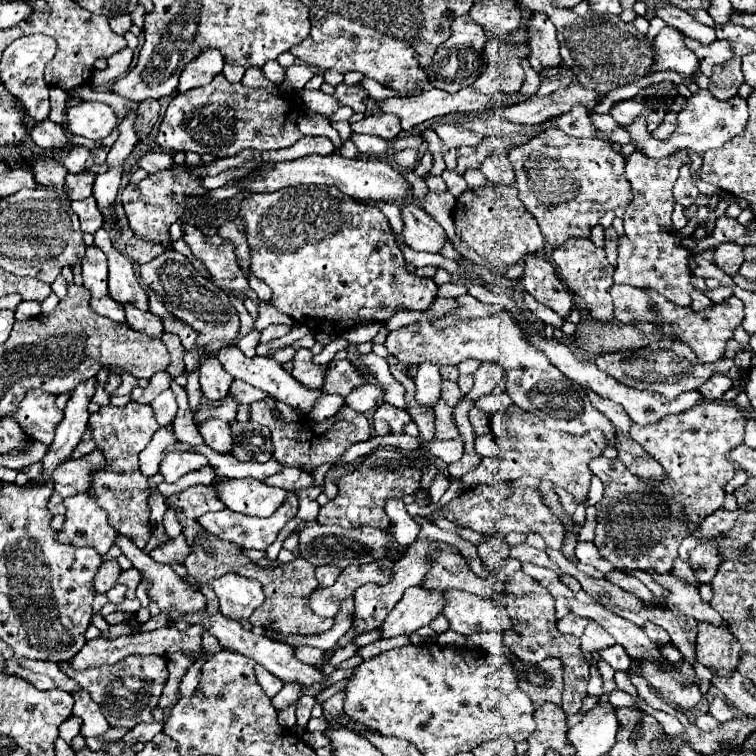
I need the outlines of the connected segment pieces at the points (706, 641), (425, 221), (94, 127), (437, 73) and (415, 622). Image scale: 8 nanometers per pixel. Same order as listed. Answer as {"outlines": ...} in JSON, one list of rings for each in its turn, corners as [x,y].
{"outlines":[[[[700,623],[696,657],[698,663],[708,667],[712,673],[732,675],[732,669],[736,669],[740,657],[740,643],[728,631],[726,623],[722,623],[722,627]]],[[[404,203],[400,207],[402,211],[402,239],[408,247],[414,251],[428,251],[428,253],[440,253],[446,233],[444,229],[420,207],[412,207],[412,203]]],[[[82,101],[82,103],[66,109],[64,127],[72,135],[100,141],[100,139],[108,137],[112,133],[112,129],[116,127],[116,115],[114,115],[112,107],[108,107],[108,105]]],[[[460,15],[452,21],[452,35],[436,49],[436,55],[432,59],[430,67],[430,87],[456,93],[462,87],[468,87],[468,83],[474,83],[482,71],[488,67],[488,57],[484,51],[486,45],[486,33],[478,23],[474,23],[468,15]]],[[[408,587],[404,597],[390,611],[380,627],[384,637],[412,635],[416,629],[430,625],[444,611],[444,593],[426,591],[422,587]]]]}

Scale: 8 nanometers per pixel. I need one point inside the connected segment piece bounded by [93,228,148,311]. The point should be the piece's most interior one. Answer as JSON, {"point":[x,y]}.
{"point":[124,287]}

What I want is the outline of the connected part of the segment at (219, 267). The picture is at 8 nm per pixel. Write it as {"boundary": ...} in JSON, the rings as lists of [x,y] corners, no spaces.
{"boundary":[[[186,227],[184,231],[186,235],[182,237],[192,253],[206,265],[212,283],[220,289],[226,289],[230,293],[240,291],[246,293],[248,291],[248,279],[244,279],[238,263],[236,263],[236,255],[234,255],[234,245],[232,243],[222,243],[218,247],[208,245],[206,237],[196,229],[196,227]]]}

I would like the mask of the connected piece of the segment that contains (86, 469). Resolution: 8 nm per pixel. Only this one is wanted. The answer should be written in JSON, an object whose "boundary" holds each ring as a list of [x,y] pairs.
{"boundary":[[[94,451],[82,459],[66,461],[52,473],[54,491],[62,497],[72,497],[80,491],[86,491],[90,487],[92,471],[98,471],[100,467],[106,467],[104,459],[100,457],[100,451]]]}

